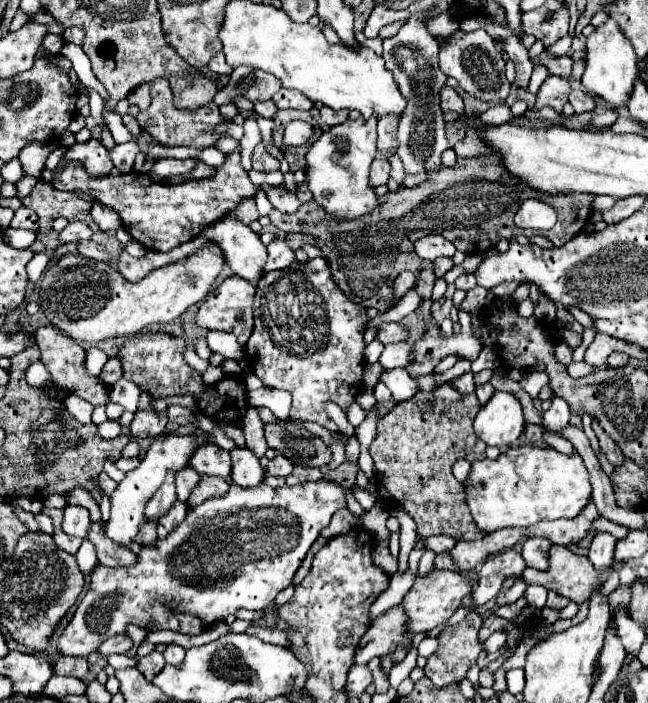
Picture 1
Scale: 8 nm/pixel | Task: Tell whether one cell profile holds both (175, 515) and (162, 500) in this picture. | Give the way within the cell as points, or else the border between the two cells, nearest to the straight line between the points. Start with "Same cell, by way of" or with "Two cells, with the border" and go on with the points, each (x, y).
Two cells, with the border (158, 523), (158, 520), (170, 510), (177, 499)

